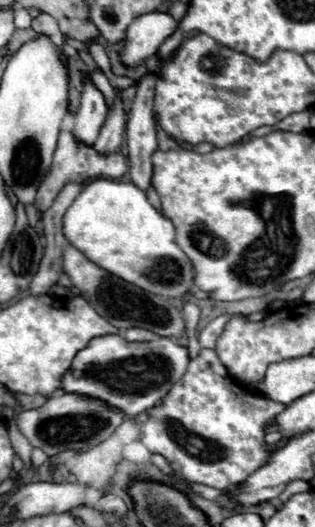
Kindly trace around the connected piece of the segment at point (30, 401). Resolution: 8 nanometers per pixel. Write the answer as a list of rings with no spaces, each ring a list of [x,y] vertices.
[[[16,394],[16,398],[20,400],[22,410],[30,410],[30,408],[42,406],[42,404],[46,402],[46,398],[40,398],[40,396],[24,396],[24,394]]]

